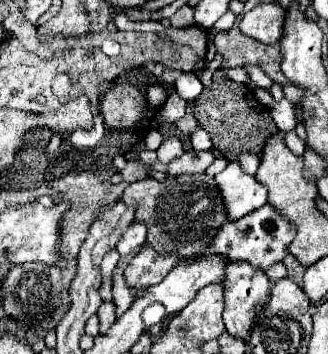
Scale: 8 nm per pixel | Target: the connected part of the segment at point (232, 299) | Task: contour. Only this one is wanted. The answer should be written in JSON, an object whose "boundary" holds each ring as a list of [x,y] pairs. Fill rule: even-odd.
{"boundary":[[[247,261],[227,263],[225,267],[225,327],[231,335],[247,337],[253,327],[253,307],[267,301],[269,279],[261,269],[253,269]]]}

